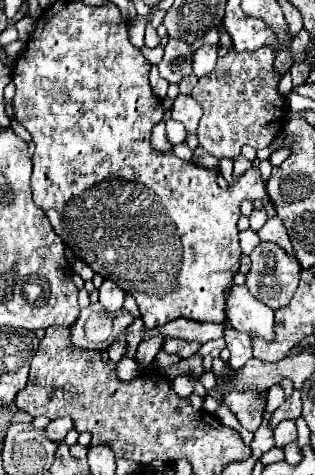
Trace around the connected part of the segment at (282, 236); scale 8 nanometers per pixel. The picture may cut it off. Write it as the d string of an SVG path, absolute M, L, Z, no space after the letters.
M278 216L268 218L268 220L266 220L266 224L258 230L258 236L260 236L260 240L268 240L268 242L278 244L278 246L280 246L280 248L284 248L288 254L292 254L292 256L294 256L294 250L292 250L290 238L288 238L286 228L284 228L284 224L282 224L282 220L280 220Z

